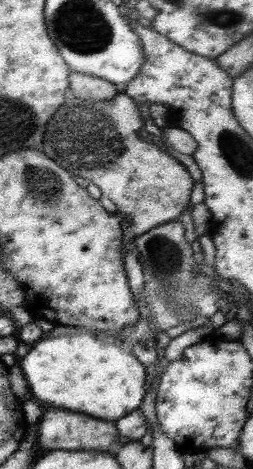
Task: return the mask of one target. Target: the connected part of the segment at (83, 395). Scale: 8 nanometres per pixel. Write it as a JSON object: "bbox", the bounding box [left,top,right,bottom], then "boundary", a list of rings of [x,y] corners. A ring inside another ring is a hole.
{"bbox":[20,331,149,422],"boundary":[[[80,331],[75,336],[44,337],[31,344],[30,348],[20,362],[20,368],[23,370],[32,399],[39,403],[46,402],[58,408],[115,422],[140,407],[146,396],[149,378],[144,365],[140,364],[132,354],[122,352],[120,346],[104,344],[91,333]]]}

